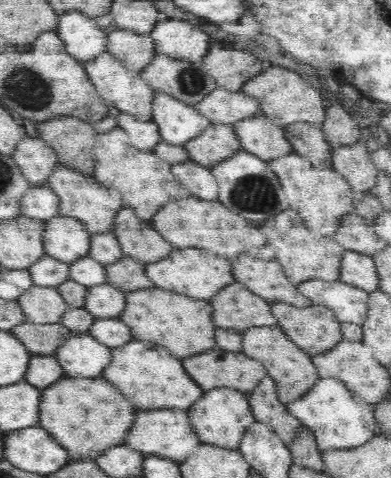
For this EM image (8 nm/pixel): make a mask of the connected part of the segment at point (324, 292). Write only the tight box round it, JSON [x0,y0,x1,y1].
[298,278,369,325]

